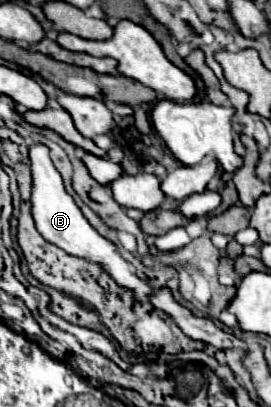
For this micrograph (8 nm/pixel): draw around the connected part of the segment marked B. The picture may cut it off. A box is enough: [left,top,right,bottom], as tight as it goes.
[29,144,153,304]

